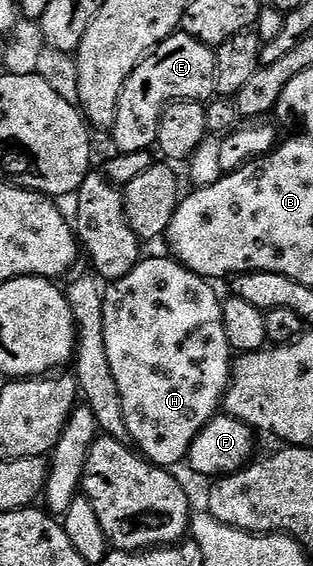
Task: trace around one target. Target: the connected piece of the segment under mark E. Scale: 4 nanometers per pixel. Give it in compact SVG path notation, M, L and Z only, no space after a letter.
M180 30L165 39L141 61L123 86L117 121L111 129L116 151L121 154L150 151L157 143L161 115L169 105L178 104L181 100L208 102L214 99L217 91L215 72L215 51L210 45Z

